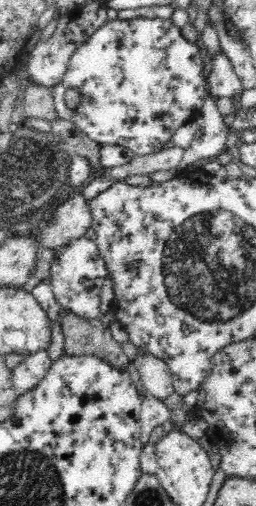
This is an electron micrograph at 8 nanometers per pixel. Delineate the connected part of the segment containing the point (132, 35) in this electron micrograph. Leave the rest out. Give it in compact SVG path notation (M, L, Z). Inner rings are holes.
M134 18L128 21L121 19L108 20L102 27L98 28L86 41L74 50L71 55L68 69L64 74L61 83L58 86L51 88L53 103L55 110L60 119L68 119L72 121L84 135L87 135L92 141L96 141L102 145L119 145L130 149L135 155L146 155L156 153L162 150L165 146L169 146L174 135L174 131L182 127L185 123L196 119L199 115L200 108L204 105L204 100L210 96L210 92L206 91L208 77L208 65L205 62L203 53L200 53L200 48L193 43L190 43L182 34L181 29L178 28L171 19L160 18ZM69 88L76 88L80 91L81 103L75 109L70 109L64 103L64 96Z

